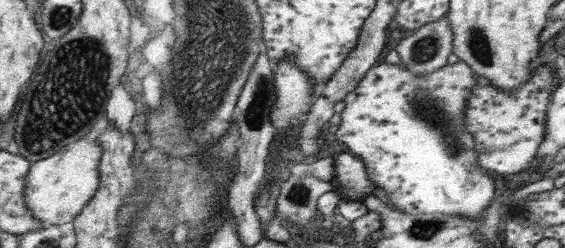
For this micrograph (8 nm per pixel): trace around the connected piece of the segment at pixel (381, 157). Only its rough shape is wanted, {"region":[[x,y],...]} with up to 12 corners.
{"region":[[463,61],[375,65],[335,135],[406,214],[478,220]]}

